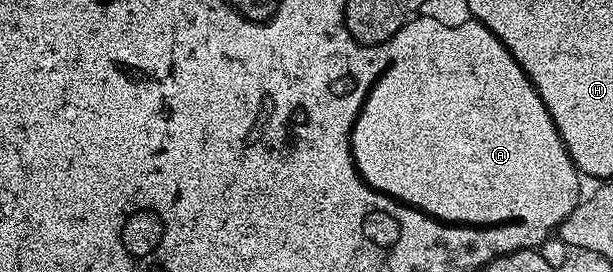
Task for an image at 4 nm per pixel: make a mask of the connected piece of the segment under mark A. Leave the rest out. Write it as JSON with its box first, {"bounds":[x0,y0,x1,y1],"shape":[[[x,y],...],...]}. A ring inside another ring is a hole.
{"bounds":[351,19,575,227],"shape":[[[466,19],[458,22],[456,27],[452,23],[429,23],[424,28],[426,32],[434,35],[434,39],[420,39],[417,35],[405,35],[399,39],[399,50],[397,58],[381,75],[380,79],[373,84],[369,95],[365,99],[357,119],[353,123],[353,134],[351,136],[351,150],[353,161],[357,165],[357,171],[362,179],[374,187],[376,191],[382,191],[384,195],[390,195],[401,203],[423,211],[434,219],[440,219],[442,223],[456,223],[458,225],[472,225],[475,227],[487,227],[494,223],[510,223],[513,219],[519,221],[531,221],[535,225],[545,227],[552,224],[556,215],[554,210],[545,211],[544,203],[553,208],[561,208],[572,195],[575,180],[573,180],[573,167],[567,165],[569,151],[566,149],[561,134],[558,133],[556,125],[551,121],[539,93],[534,89],[533,83],[518,67],[515,57],[499,40],[490,35],[489,30],[476,19]],[[453,30],[465,35],[465,39],[456,39]],[[445,51],[465,51],[465,59],[473,63],[469,68],[456,67],[453,63],[445,63]],[[464,91],[470,91],[473,99],[478,103],[477,112],[474,115],[453,115],[453,107],[449,102],[454,99],[461,103],[465,99]]]}

